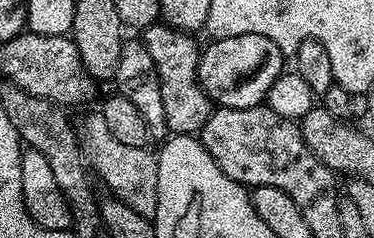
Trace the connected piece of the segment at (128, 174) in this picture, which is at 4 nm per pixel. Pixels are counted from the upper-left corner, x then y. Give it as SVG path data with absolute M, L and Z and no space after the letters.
M98 111L84 121L84 133L82 129L82 152L90 166L91 172L105 185L111 196L117 197L126 207L134 207L138 215L155 218L158 207L158 163L157 154L148 153L147 148L139 149L130 147L114 139L110 127L106 127L106 119Z

